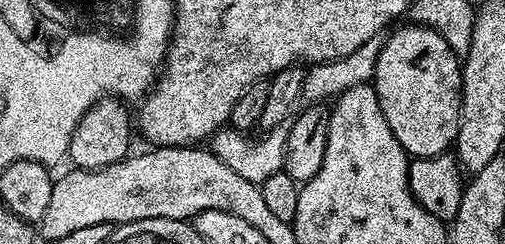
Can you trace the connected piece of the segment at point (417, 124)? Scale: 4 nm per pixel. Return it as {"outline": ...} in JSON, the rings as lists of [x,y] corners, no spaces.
{"outline":[[[406,23],[406,28],[397,29],[388,35],[378,56],[371,83],[377,92],[383,118],[391,126],[391,134],[404,147],[410,157],[440,156],[454,147],[457,138],[457,123],[461,117],[461,64],[448,42],[435,29],[422,24]]]}

